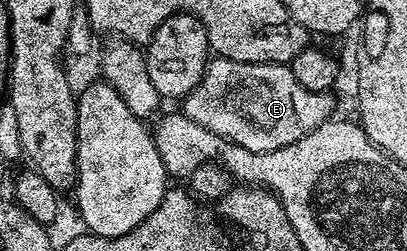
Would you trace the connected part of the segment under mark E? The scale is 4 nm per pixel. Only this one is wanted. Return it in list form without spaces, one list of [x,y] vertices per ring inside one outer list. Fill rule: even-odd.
[[[221,59],[221,61],[213,60],[209,64],[204,77],[201,78],[200,82],[194,86],[194,88],[188,92],[188,96],[183,98],[182,101],[182,112],[184,116],[188,117],[194,123],[198,123],[202,128],[208,130],[209,133],[217,135],[219,137],[229,137],[229,142],[242,145],[245,149],[248,149],[252,153],[269,153],[275,149],[281,149],[286,147],[290,143],[294,143],[298,139],[302,139],[310,131],[314,131],[318,126],[323,125],[325,121],[329,120],[333,116],[332,113],[332,96],[331,92],[315,93],[310,91],[306,87],[302,87],[294,79],[291,68],[284,63],[257,63],[251,65],[245,61],[230,61],[227,59]]]

